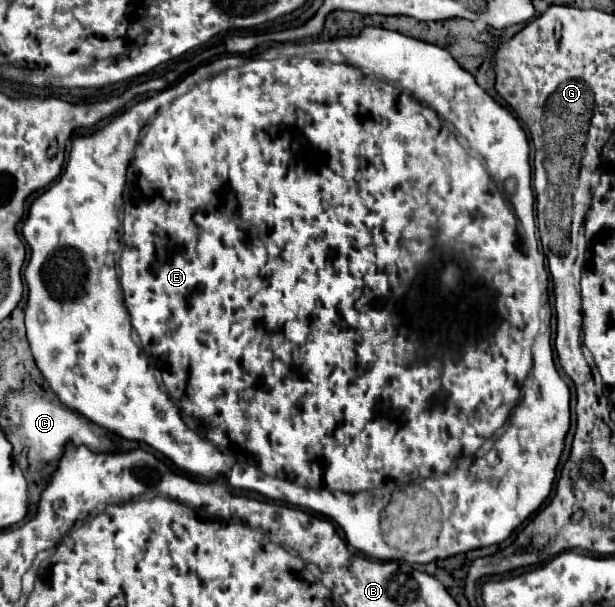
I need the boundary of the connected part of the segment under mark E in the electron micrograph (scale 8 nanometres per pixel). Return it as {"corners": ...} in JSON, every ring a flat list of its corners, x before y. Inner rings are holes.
{"corners":[[365,28,365,30,359,32,359,36,351,36,351,38,339,38,339,40,328,41,316,40,316,43,311,41,296,44,293,42,271,44,267,50,263,50,261,54,256,56,238,54,222,55,213,61,199,65,193,72,190,71,185,77,179,80,177,85,174,84,167,87,145,100,145,102,139,102,139,104,135,104,133,108,129,108,127,112,119,114,113,122,109,122,109,124,107,124,105,128,101,128,99,132,89,134,89,136,79,136,79,138,73,140,73,146,71,146,71,152,69,152,69,162,67,162,65,172,61,174,59,182,55,182,47,192,43,192,43,196,39,196,39,198,31,204,29,216,27,216,27,220,23,222,23,228,21,228,23,238,25,238,27,244,31,246,31,260,29,260,27,268,25,268,25,280,27,280,27,286,29,286,29,298,27,298,27,310,25,310,27,340,29,340,31,352,33,352,33,356,35,356,35,362,37,362,37,366,39,366,43,378,47,380,47,384,51,386,51,390,59,396,59,400,61,400,65,406,69,406,71,410,77,410,77,412,85,414,85,418,89,418,89,420,95,422,97,426,107,428,107,430,119,434,121,438,137,440,137,442,149,444,151,448,155,448,157,452,161,452,163,456,171,460,178,469,185,470,185,472,189,472,189,474,193,474,193,476,201,476,201,478,207,478,207,480,227,478,227,482,231,482,231,488,235,488,235,490,259,492,259,494,263,494,263,496,269,498,269,500,289,502,289,504,293,504,293,506,299,506,299,508,317,512,317,514,321,514,321,516,327,516,327,518,333,520,339,528,343,528,347,542,349,542,355,550,365,552,367,556,371,556,371,558,375,558,375,560,385,560,383,556,385,556,385,554,391,554,391,548,397,548,397,550,395,550,395,560,405,560,405,562,413,562,413,564,429,564,429,562,439,560,439,558,449,558,449,556,463,554,463,552,469,552,469,550,475,550,475,548,485,548,485,546,499,544,499,542,503,542,505,538,509,538,509,536,513,534,513,530,515,530,517,526,521,526,521,524,547,500,547,496,551,494,555,476,557,476,555,470,557,470,557,464,559,464,559,460,561,460,561,454,563,454,563,448,565,448,565,436,567,436,569,424,571,424,571,418,569,418,569,416,571,416,571,414,569,414,571,392,569,392,567,382,559,376,559,372,557,372,557,368,555,368,553,348,551,348,551,330,549,330,549,320,551,320,551,316,549,316,547,302,543,302,543,310,541,310,541,330,539,330,540,319,537,314,539,314,539,306,542,305,542,296,544,295,544,297,548,299,546,292,547,272,544,266,545,257,539,250,539,242,535,233,537,228,533,204,535,204,535,198,533,198,533,190,531,190,529,140,527,140,527,136,525,136,521,124,517,122,517,118,515,118,509,110,505,110,499,102,495,102,495,100,477,84,475,78,473,78,467,70,463,70,463,68,453,60,453,56,451,56,445,48,439,48,439,46,435,46,435,44,427,44,427,42,423,42,423,40,415,40,415,38,403,36,403,34,399,34,399,32,385,30,385,28],[387,82,393,82,393,84,401,86,401,88,405,88,405,90,411,92,411,94,403,92,401,88,397,88,397,86,393,86,393,84,387,84],[145,127,147,129,147,134,141,134,141,130],[131,164,135,164,135,168,137,168,137,172,139,172,139,188,141,188,145,200,139,202,135,208,125,208,122,220,123,256,121,256,121,262,119,262,119,266,121,266,121,286,123,289,121,290,119,280,117,280,115,254,117,254,117,256,121,254,121,242,119,242,119,238,121,238,119,210,121,210,121,204,123,204,123,190,125,190,125,180,128,182],[429,238,457,238,457,240,461,240,461,242,459,242,461,246,469,246,469,238,485,238,485,240,487,240,487,242,485,242,485,244,487,244,487,254,485,254,485,260,483,260,483,264,481,264,483,268,479,270,479,276,475,276,475,270,467,270,467,276,465,276,465,268,461,270,461,308,459,308,459,306,449,308,449,304,445,302,445,298,431,298,431,252,433,252,433,246,429,246],[133,328,137,330,137,334,139,334,139,338,141,338,141,344,143,344,143,350,147,352,147,356,155,360,155,364,157,364,157,368,159,368,159,372,161,372,161,376,163,376,163,384,165,384,165,388,167,388,169,394,159,386,159,382,155,380,153,370,149,368,149,362,147,362,145,352,143,352,143,350,135,344,135,340,131,338,131,330,133,330],[169,396,183,408,183,412,185,412,187,416,191,416,191,418,199,424,199,428,205,432,205,436,207,436,213,444,207,442,207,438,203,438,203,436,197,434,195,430,189,430,189,428,185,426,185,422,183,422,183,418,181,418,179,406,177,406],[509,416,511,416,509,428,495,440,493,448,483,456,483,458,485,458,485,464,483,464,483,462,479,464,479,462,475,460,475,462,471,464,471,468,467,468,467,476,465,476,465,482,467,482,465,486,467,486,467,490,461,490,461,468,455,468,455,470,451,470,451,468,455,466,457,460,475,454,475,452,483,446,483,442,485,442,489,436,493,436,493,432,499,430,499,428,507,422],[217,446,219,446,219,448,231,448,241,460,245,458,245,460,253,462,259,470,257,470,253,464,247,464,247,468,243,468,243,474,245,474,245,476,243,476,243,474,239,472,241,468,235,468,235,462,237,462,237,460,235,460,233,456,227,456,227,454,223,454,221,450,217,450],[441,470,451,470,451,472,439,476],[261,476,281,478,281,482,285,480,285,484,287,484,289,488,285,486,285,490,283,490,283,488,275,490,275,486,273,486,271,482,267,482,265,478,261,478],[417,478,431,478,431,480,435,482,435,496,437,496,437,498,435,498,429,490,425,490,423,486,419,486,419,484,409,484,409,486,397,490,397,492,393,494,393,498,391,498,391,490,383,488,385,484,389,484,389,482,385,482,385,480,395,480,395,484,401,484,401,482,411,482,411,480,417,480]]}

